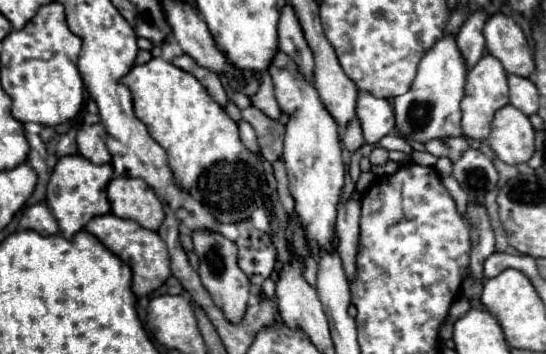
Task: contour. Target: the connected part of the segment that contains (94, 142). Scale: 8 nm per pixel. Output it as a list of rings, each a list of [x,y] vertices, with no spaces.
[[[93,124],[93,126],[83,126],[77,134],[77,146],[79,146],[79,154],[85,156],[87,160],[91,160],[93,164],[109,164],[111,162],[111,154],[107,150],[107,134],[103,130],[101,124]]]

